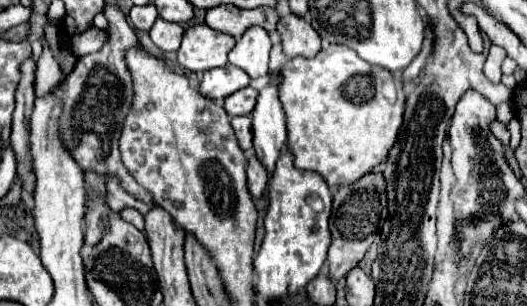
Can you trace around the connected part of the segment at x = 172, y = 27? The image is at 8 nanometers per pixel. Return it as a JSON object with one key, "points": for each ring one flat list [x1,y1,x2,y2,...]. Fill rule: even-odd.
{"points":[[158,18,150,28,150,38,162,52,176,52,180,48,182,34,184,34,184,28,180,24,166,22,162,18]]}

